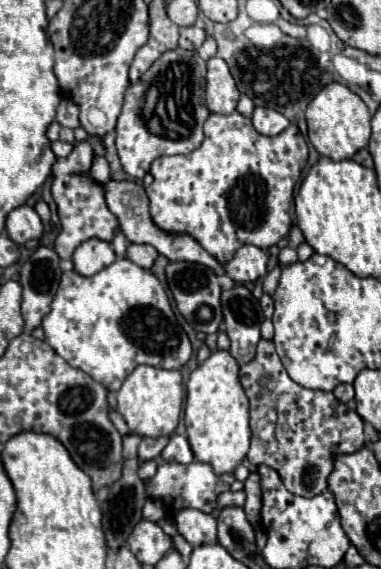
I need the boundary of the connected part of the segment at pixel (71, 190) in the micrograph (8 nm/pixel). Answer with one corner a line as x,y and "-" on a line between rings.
83,140
83,142
75,144
75,148
69,156
59,158
53,166
55,180
53,180
51,192
53,192
55,204
59,208
59,218
61,218
61,226
63,226
57,240
55,240
55,252
63,260
71,258
73,250
89,238
113,240
115,228
119,226
117,218
111,214
111,210
105,204
103,188
93,178
89,178
87,170
91,168
91,162
93,162
93,148
87,140

